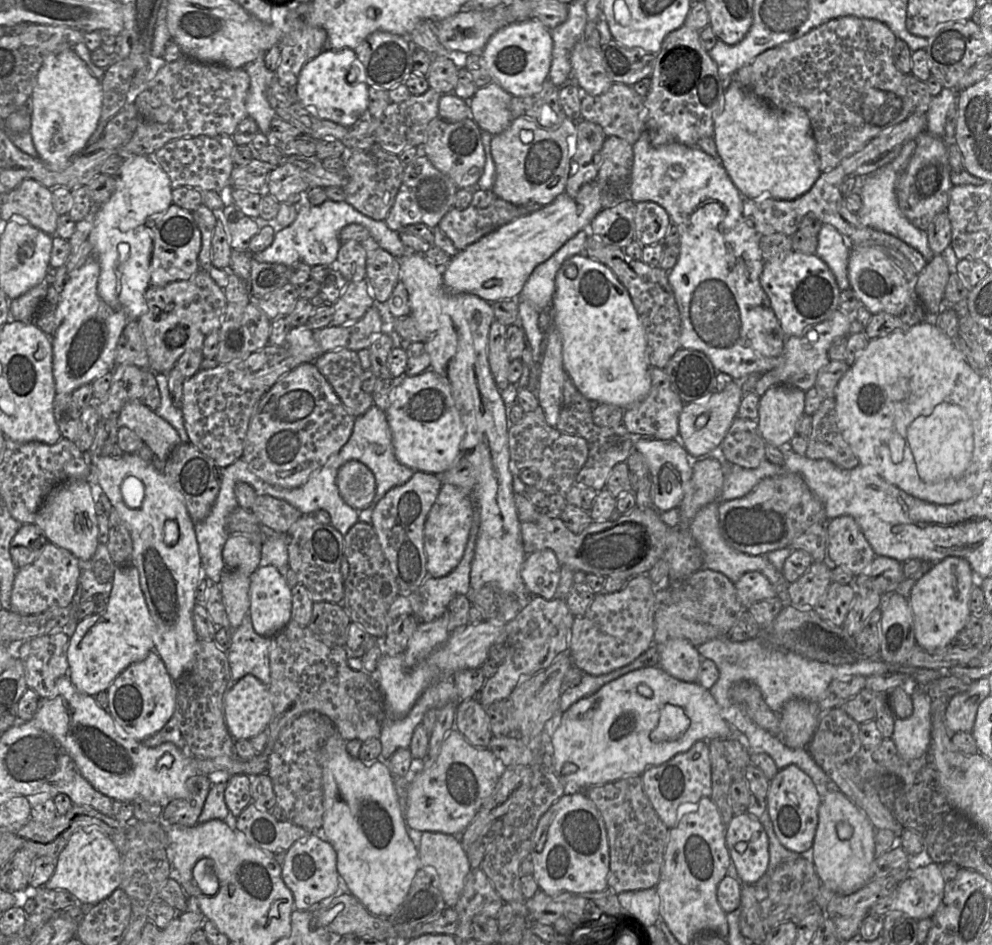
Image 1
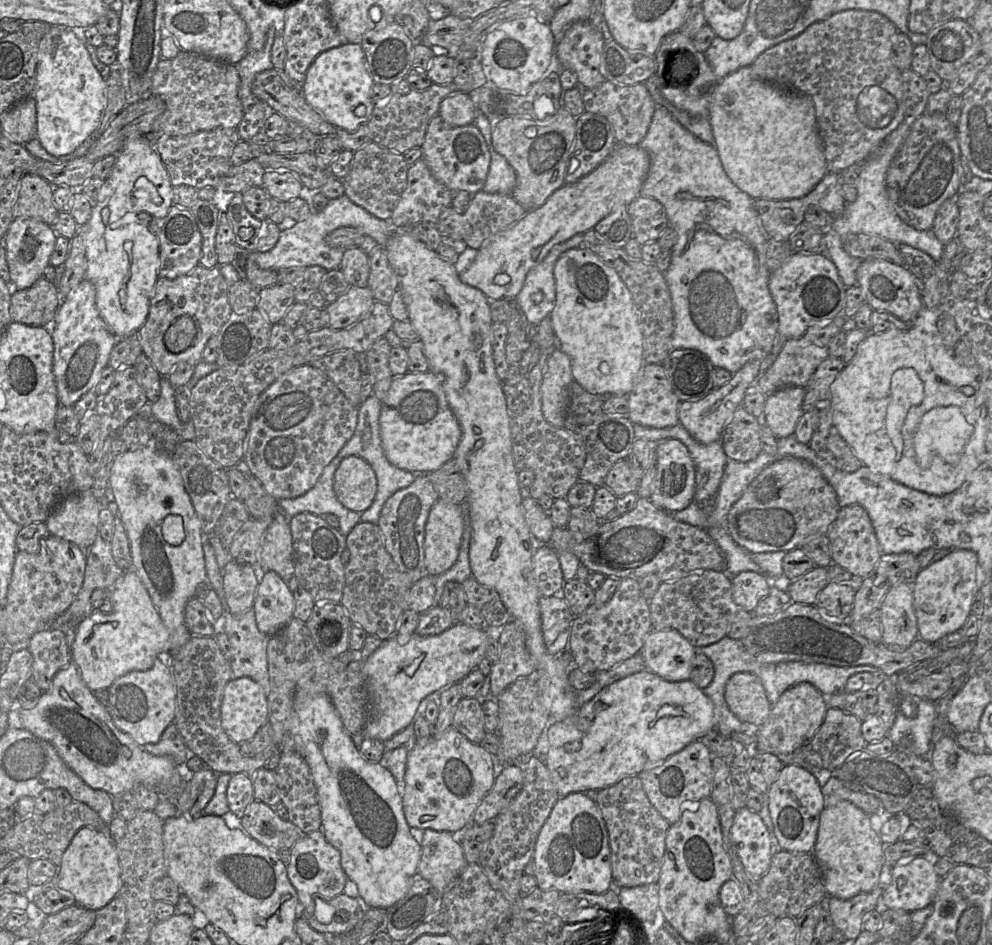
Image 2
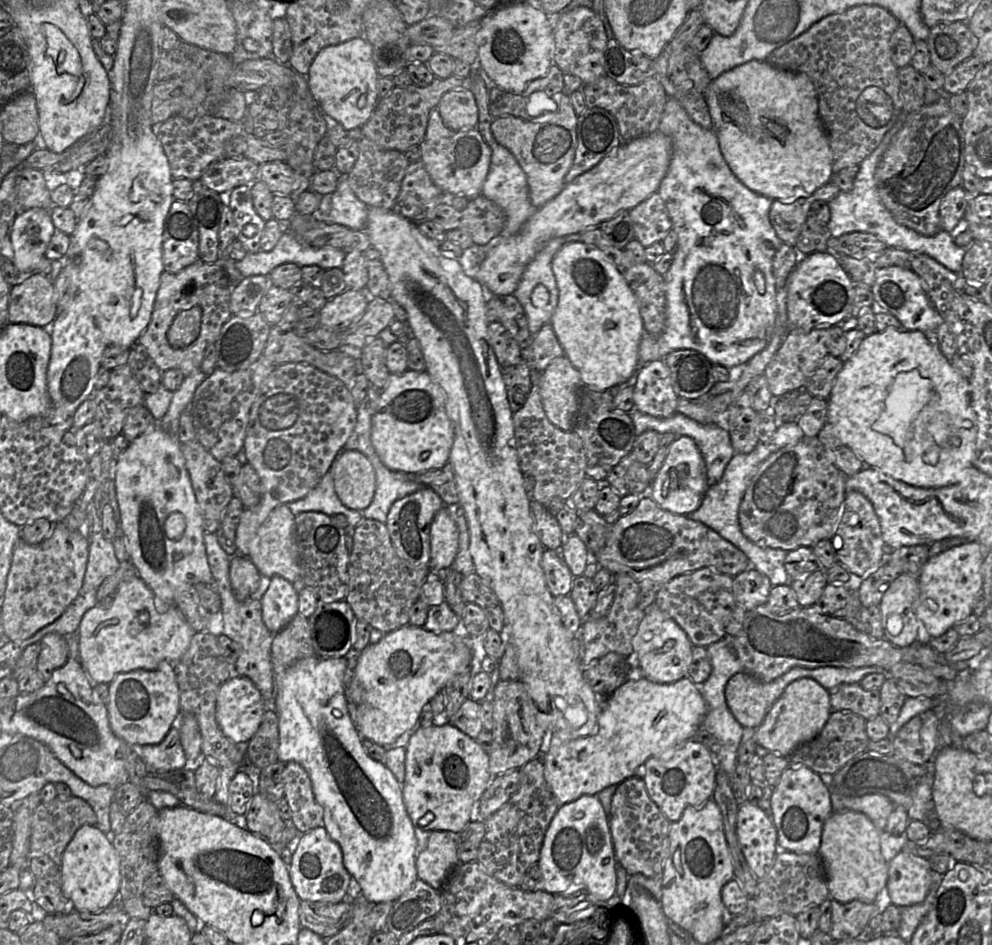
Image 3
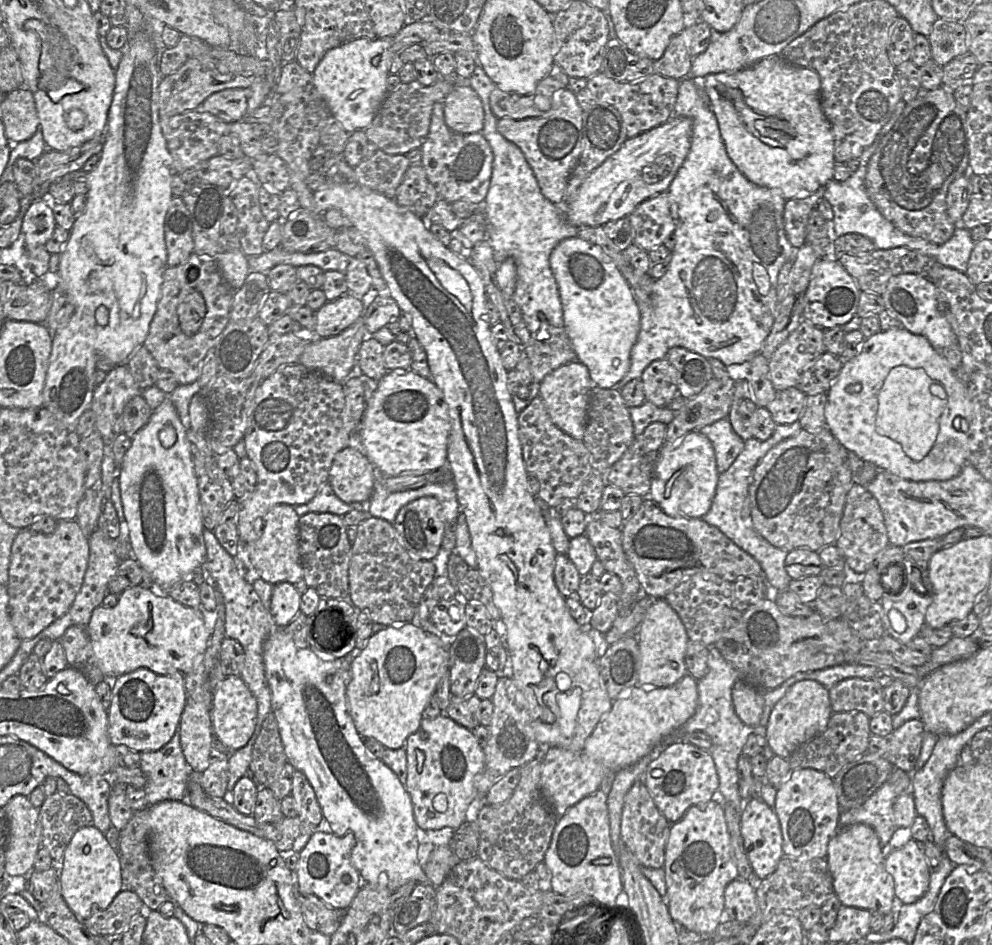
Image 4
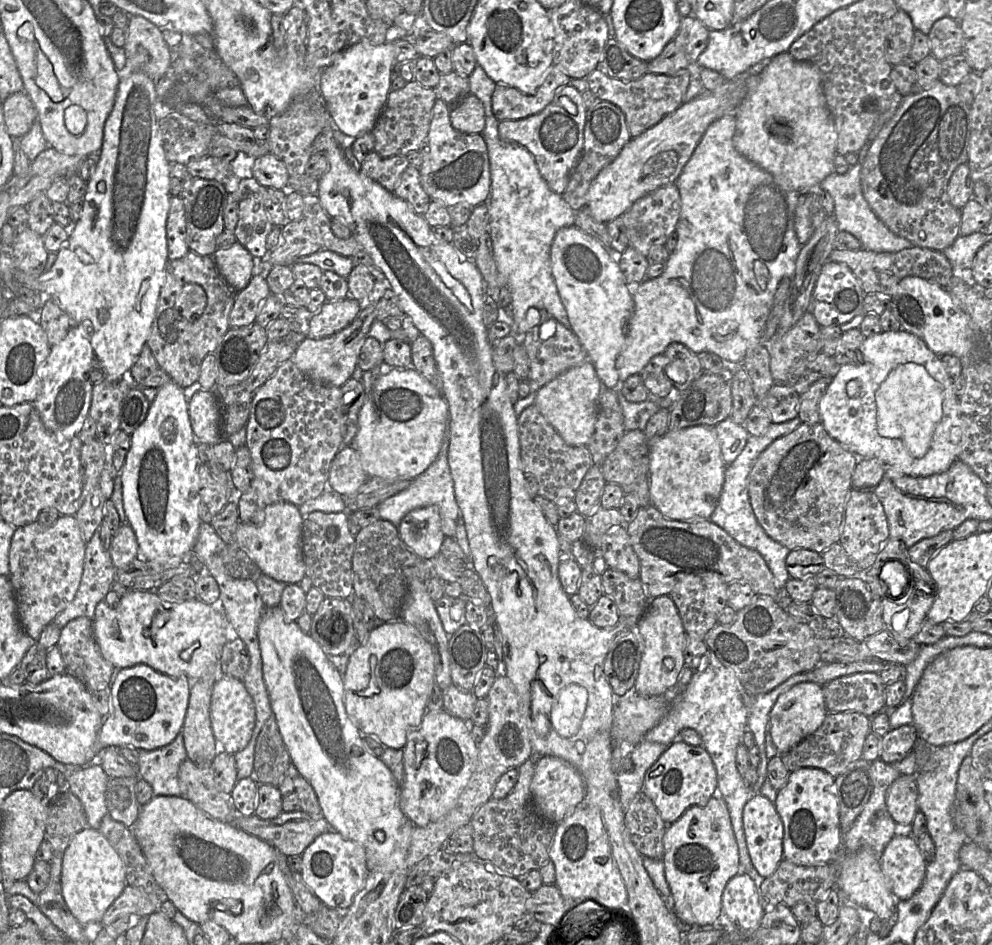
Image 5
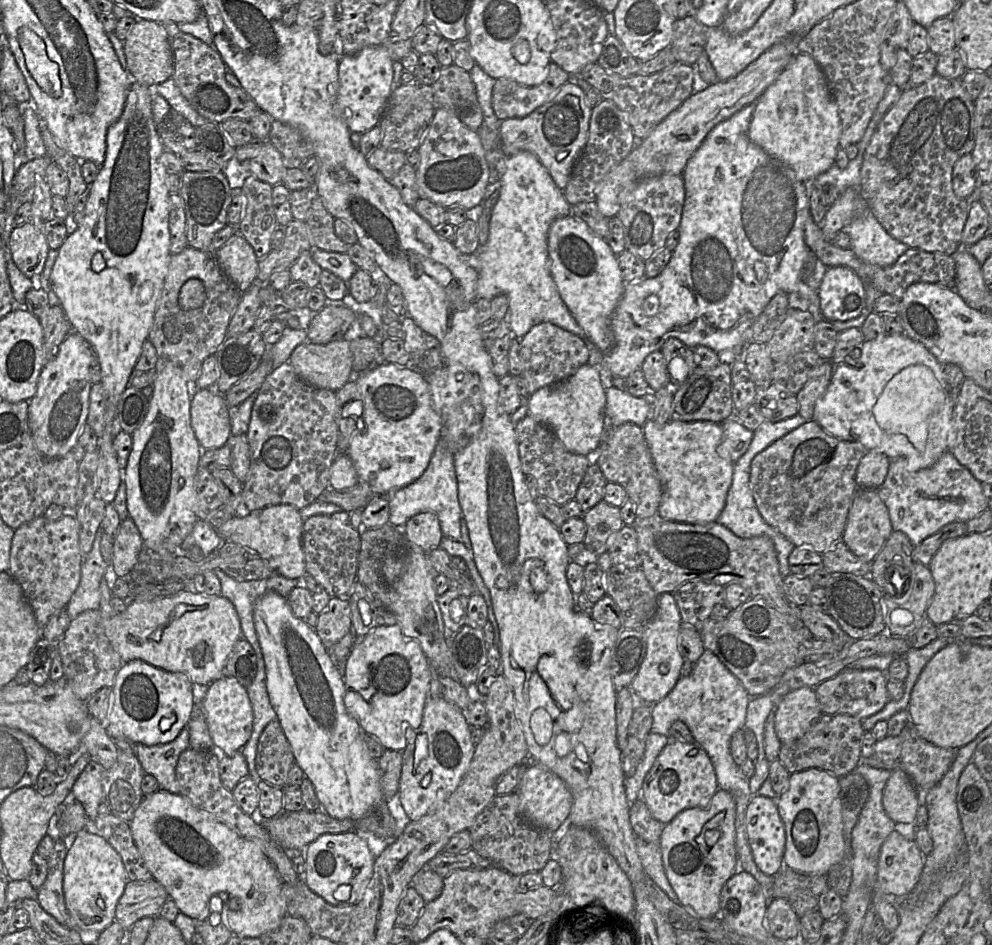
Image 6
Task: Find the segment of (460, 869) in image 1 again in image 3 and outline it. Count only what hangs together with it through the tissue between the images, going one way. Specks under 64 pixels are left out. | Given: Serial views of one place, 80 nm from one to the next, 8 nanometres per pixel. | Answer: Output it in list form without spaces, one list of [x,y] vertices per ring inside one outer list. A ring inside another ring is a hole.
[[[431,831],[426,848],[416,860],[417,875],[432,888],[440,890],[454,868],[460,864],[458,860],[458,834],[452,831]]]

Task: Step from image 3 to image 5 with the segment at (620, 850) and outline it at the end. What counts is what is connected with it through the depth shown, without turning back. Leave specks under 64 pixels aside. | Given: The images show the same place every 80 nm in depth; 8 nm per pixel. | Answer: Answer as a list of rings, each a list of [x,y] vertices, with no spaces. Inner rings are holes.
[[[643,790],[637,793],[626,810],[625,824],[642,856],[663,860],[663,838],[668,824]]]

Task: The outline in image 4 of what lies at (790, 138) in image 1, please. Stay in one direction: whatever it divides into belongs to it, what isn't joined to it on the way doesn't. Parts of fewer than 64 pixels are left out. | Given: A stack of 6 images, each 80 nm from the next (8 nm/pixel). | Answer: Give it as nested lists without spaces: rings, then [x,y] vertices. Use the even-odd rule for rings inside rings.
[[[777,55],[738,71],[709,74],[701,79],[701,84],[718,121],[727,154],[749,181],[779,190],[790,200],[805,198],[833,179],[834,137],[821,107],[820,77],[814,70],[793,65]]]

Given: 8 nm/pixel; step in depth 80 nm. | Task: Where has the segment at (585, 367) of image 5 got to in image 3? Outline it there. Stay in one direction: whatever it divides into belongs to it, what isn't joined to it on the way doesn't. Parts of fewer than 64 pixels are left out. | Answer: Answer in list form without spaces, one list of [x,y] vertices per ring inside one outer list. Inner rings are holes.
[[[566,355],[551,361],[542,372],[540,397],[549,421],[563,431],[573,431],[578,411],[579,371]]]

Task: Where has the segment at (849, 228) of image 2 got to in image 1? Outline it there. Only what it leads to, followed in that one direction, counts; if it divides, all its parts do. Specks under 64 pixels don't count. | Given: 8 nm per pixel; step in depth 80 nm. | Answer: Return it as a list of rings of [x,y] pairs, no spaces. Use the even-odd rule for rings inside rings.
[[[908,141],[893,161],[867,175],[860,175],[860,177],[863,177],[863,186],[860,192],[862,207],[856,214],[865,226],[884,231],[901,239],[909,246],[919,251],[926,261],[929,262],[933,259],[935,254],[929,247],[927,233],[915,227],[903,215],[896,196],[896,183],[906,169],[915,148],[916,141]],[[825,224],[817,234],[816,255],[830,268],[840,290],[850,288],[848,279],[848,261],[851,245],[834,226]]]

